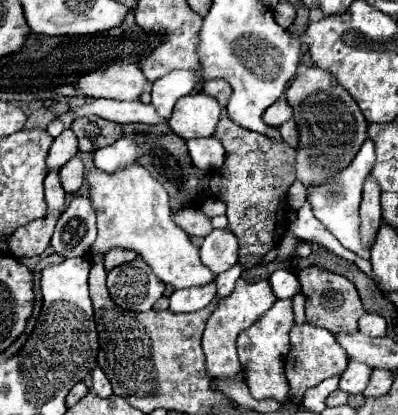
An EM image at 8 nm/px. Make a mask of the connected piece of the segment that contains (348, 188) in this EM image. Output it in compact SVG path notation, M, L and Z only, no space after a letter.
M368 139L362 149L358 151L358 155L354 157L354 161L350 163L350 167L346 167L340 175L336 175L334 179L330 179L328 183L320 185L320 187L312 187L308 189L308 203L312 205L312 211L316 215L316 219L350 251L354 251L360 257L368 257L368 251L362 247L360 243L360 233L358 233L358 225L360 225L360 217L358 217L358 207L362 201L362 185L366 181L366 177L370 175L372 167L376 163L374 157L374 143Z

